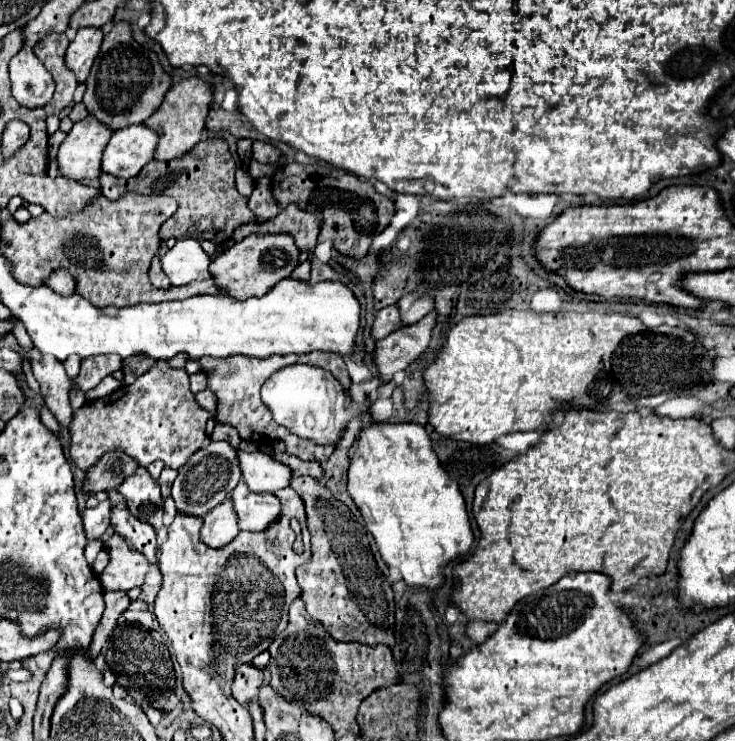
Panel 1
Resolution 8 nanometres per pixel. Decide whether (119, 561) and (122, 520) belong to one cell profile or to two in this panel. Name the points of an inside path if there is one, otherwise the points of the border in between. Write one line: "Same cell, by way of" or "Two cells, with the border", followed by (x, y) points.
Two cells, with the border (116, 534), (124, 538), (133, 549), (144, 554), (151, 566)

